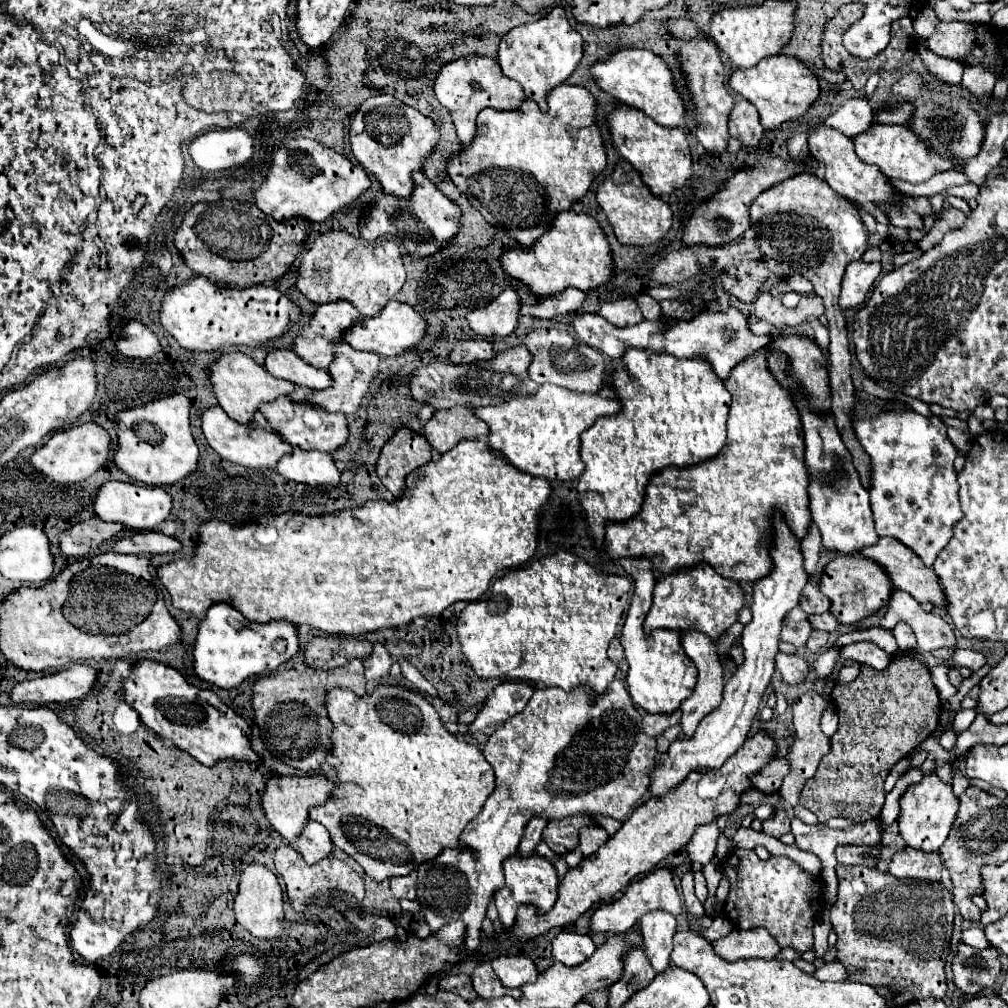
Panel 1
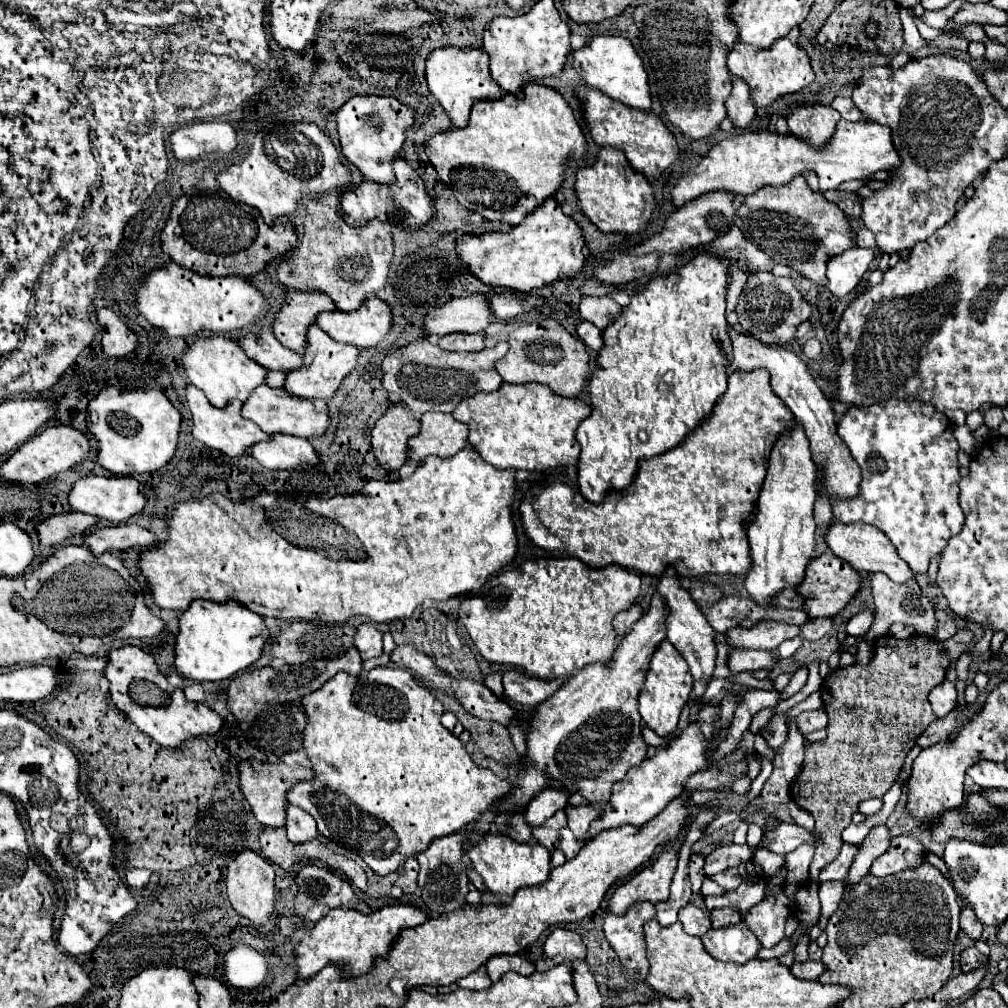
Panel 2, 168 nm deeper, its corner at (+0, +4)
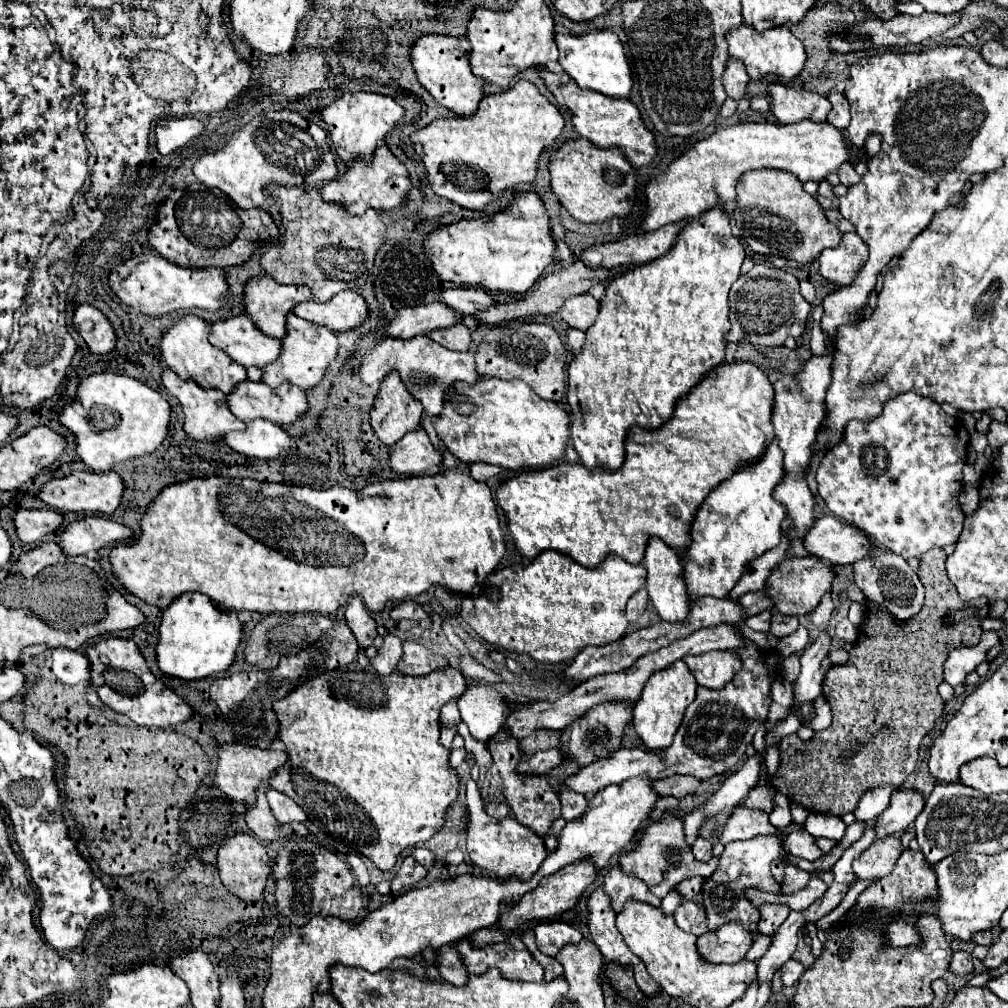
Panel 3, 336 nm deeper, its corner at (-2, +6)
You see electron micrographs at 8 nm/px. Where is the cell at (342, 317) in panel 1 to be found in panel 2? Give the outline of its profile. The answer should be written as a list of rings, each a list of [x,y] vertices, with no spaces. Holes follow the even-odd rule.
[[[287,290],[281,310],[275,314],[273,320],[273,334],[283,346],[299,352],[305,346],[307,328],[315,322],[317,314],[325,310],[335,310],[335,304],[323,292]]]

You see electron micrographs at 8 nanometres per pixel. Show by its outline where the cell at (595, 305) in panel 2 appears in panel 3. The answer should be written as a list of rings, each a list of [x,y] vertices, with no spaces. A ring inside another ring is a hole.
[[[581,294],[581,296],[569,298],[563,304],[561,316],[571,328],[587,330],[599,316],[599,308],[601,308],[601,302],[597,298],[593,298],[591,294]]]

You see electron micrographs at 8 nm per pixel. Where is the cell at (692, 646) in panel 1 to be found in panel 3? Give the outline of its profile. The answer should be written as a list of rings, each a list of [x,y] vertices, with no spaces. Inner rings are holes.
[[[651,538],[651,542],[647,544],[643,566],[647,568],[647,592],[659,616],[671,624],[683,624],[683,620],[687,620],[691,612],[691,600],[687,594],[687,584],[683,580],[683,566],[677,552],[669,548],[663,540]]]

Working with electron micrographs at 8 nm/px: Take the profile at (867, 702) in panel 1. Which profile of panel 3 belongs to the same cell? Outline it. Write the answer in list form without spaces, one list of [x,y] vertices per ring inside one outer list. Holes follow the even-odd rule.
[[[933,548],[921,556],[919,576],[925,586],[923,610],[913,616],[905,628],[899,628],[893,624],[891,614],[881,604],[869,602],[867,622],[859,628],[861,632],[857,636],[855,648],[849,652],[849,662],[831,666],[831,670],[825,674],[823,696],[831,706],[833,724],[825,730],[815,732],[811,740],[799,740],[797,734],[785,736],[781,740],[781,764],[773,778],[773,786],[783,792],[793,804],[799,804],[805,810],[817,814],[843,816],[857,808],[861,796],[869,788],[883,784],[899,786],[909,774],[913,774],[921,740],[927,732],[933,730],[937,718],[945,708],[943,698],[937,694],[937,686],[943,682],[943,664],[947,660],[947,654],[959,646],[975,646],[979,642],[983,632],[979,622],[987,616],[989,608],[987,600],[975,600],[975,604],[963,604],[959,600],[951,580],[945,574],[945,552],[941,552],[941,548]],[[967,606],[975,606],[979,610],[979,616],[973,620],[961,620],[959,624],[947,624],[943,620],[947,612]]]

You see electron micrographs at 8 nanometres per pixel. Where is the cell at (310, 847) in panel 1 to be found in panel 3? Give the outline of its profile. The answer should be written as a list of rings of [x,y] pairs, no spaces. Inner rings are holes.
[[[273,788],[267,790],[267,800],[271,806],[273,816],[281,822],[281,824],[291,824],[291,822],[307,822],[307,814],[303,812],[303,808],[299,808],[291,798],[283,796],[281,792],[275,792]]]

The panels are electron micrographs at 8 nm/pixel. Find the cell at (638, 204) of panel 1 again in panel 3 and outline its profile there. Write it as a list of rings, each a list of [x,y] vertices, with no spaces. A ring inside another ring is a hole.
[[[585,138],[569,140],[561,150],[551,152],[551,188],[567,212],[585,224],[609,222],[613,216],[625,218],[635,204],[637,174],[619,148],[599,148]]]

